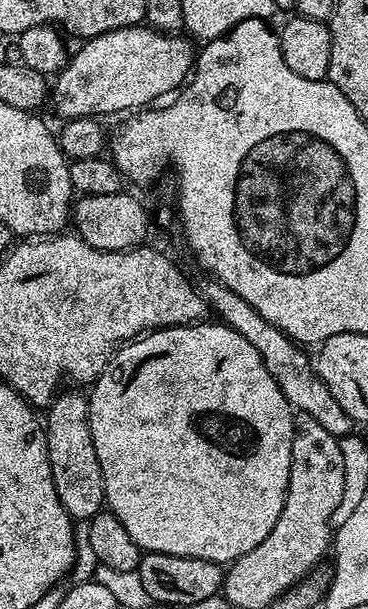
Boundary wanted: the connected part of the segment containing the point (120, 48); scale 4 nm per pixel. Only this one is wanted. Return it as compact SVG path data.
M140 24L85 39L81 43L84 45L77 52L73 51L68 63L55 73L54 83L50 88L51 107L56 107L57 114L64 120L83 116L105 118L104 116L112 116L115 112L128 114L133 110L147 109L159 96L172 91L175 93L191 77L198 55L191 43L193 41L187 35L157 32L154 28Z

